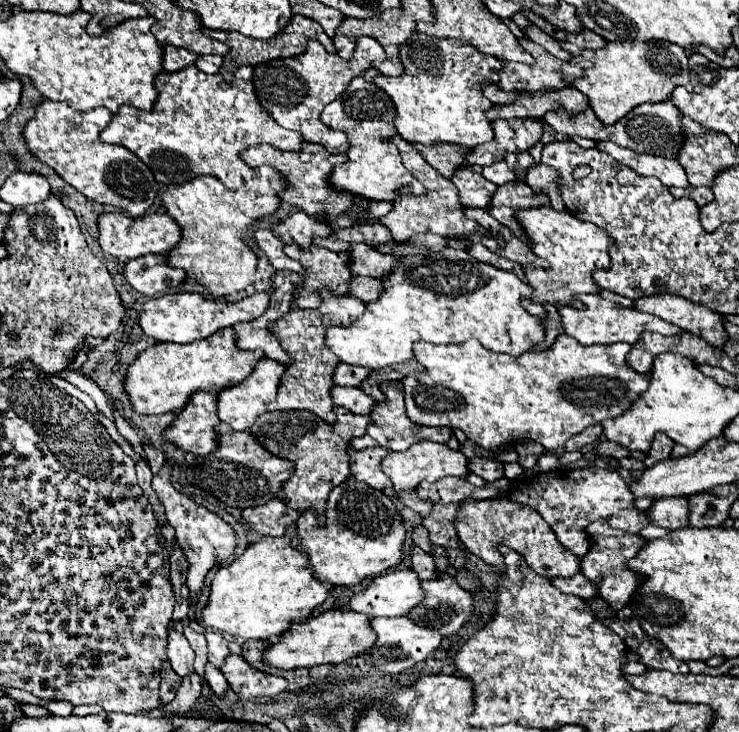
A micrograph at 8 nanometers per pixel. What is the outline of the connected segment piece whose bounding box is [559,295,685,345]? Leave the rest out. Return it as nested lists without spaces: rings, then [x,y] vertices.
[[[579,295],[579,301],[585,305],[585,309],[559,307],[559,315],[561,315],[565,333],[583,345],[593,345],[593,343],[609,345],[609,343],[619,343],[619,341],[633,345],[633,341],[639,341],[639,337],[645,331],[653,331],[661,335],[683,335],[685,333],[677,325],[671,325],[655,315],[647,315],[637,309],[627,309],[621,305],[613,305],[611,301],[605,301],[601,295]]]

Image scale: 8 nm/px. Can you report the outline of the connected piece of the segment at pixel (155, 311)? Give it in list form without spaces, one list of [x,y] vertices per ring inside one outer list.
[[[167,293],[155,299],[149,299],[145,303],[145,309],[141,313],[141,329],[145,335],[157,339],[157,341],[171,341],[171,343],[191,343],[197,339],[207,339],[219,329],[243,323],[243,321],[253,321],[265,313],[269,307],[271,293],[255,293],[253,297],[247,297],[243,301],[219,301],[213,299],[211,295],[201,295],[201,293]]]

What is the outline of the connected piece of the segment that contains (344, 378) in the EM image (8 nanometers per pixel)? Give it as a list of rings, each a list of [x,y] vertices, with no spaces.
[[[339,363],[337,369],[335,369],[335,375],[333,375],[333,381],[337,385],[361,385],[363,379],[367,379],[371,375],[369,369],[359,369],[355,365],[347,365],[347,363]]]

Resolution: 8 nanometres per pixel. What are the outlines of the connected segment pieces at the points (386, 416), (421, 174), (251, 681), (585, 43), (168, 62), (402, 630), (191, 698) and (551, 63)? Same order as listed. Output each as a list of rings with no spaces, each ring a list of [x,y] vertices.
[[[387,381],[381,385],[381,391],[387,395],[387,401],[379,403],[373,413],[371,413],[371,421],[373,425],[367,427],[367,433],[359,439],[351,441],[353,449],[367,449],[367,447],[387,447],[389,451],[407,451],[415,441],[427,439],[427,441],[439,441],[439,429],[435,427],[425,427],[425,425],[415,425],[405,411],[403,405],[403,385],[399,381]]]
[[[397,135],[391,141],[399,147],[403,163],[407,165],[409,173],[413,177],[417,177],[427,189],[427,195],[403,195],[403,197],[399,197],[395,201],[393,211],[381,219],[381,223],[385,227],[389,227],[393,239],[397,243],[407,243],[411,237],[415,237],[419,233],[435,233],[441,237],[469,237],[471,223],[463,213],[463,203],[459,201],[459,193],[457,193],[453,181],[443,177],[437,169],[431,169],[431,165],[427,165],[427,161],[423,161],[423,155],[409,141],[403,141],[403,137]]]
[[[235,653],[227,655],[221,673],[225,675],[231,689],[239,695],[239,703],[263,699],[263,697],[275,697],[287,689],[285,677],[267,675]]]
[[[583,29],[581,33],[565,33],[565,41],[577,45],[577,47],[585,47],[585,49],[601,49],[605,43],[603,37],[599,37],[597,33]]]
[[[165,45],[165,55],[163,55],[163,69],[165,71],[179,71],[183,67],[195,65],[195,61],[197,61],[195,53],[187,51],[187,49]]]
[[[407,615],[405,617],[375,617],[371,621],[371,627],[377,633],[377,641],[367,655],[373,661],[373,665],[383,673],[401,673],[403,669],[411,669],[415,663],[423,661],[429,653],[437,651],[443,643],[443,635],[439,635],[439,631],[417,625]]]
[[[191,673],[191,677],[183,677],[183,683],[177,691],[177,697],[167,705],[167,709],[173,709],[173,711],[187,711],[197,699],[199,699],[199,693],[203,689],[203,679],[199,677],[199,673]]]
[[[519,39],[519,41],[523,49],[535,57],[535,65],[531,67],[525,63],[503,61],[505,67],[503,71],[499,71],[501,89],[519,93],[543,93],[545,89],[563,89],[571,85],[575,77],[583,75],[583,71],[575,63],[567,63],[549,55],[541,45],[529,39]]]

